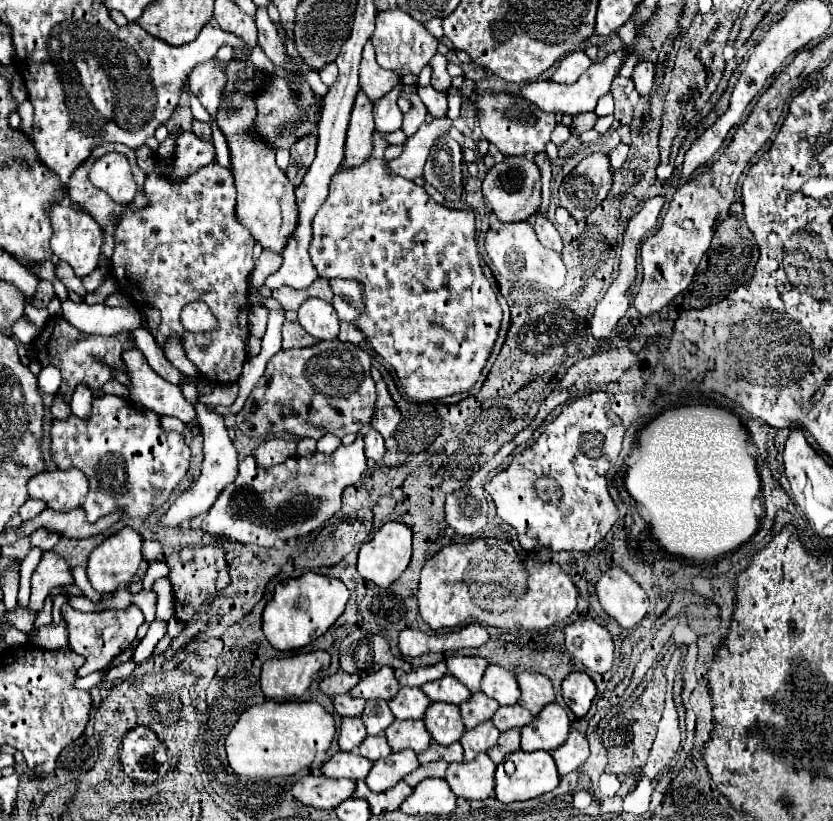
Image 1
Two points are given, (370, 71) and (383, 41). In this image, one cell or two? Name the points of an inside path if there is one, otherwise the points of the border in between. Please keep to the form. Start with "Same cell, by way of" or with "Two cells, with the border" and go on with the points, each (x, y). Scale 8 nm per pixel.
Two cells, with the border (370, 40), (375, 48), (377, 63), (382, 68), (396, 72), (401, 77)

